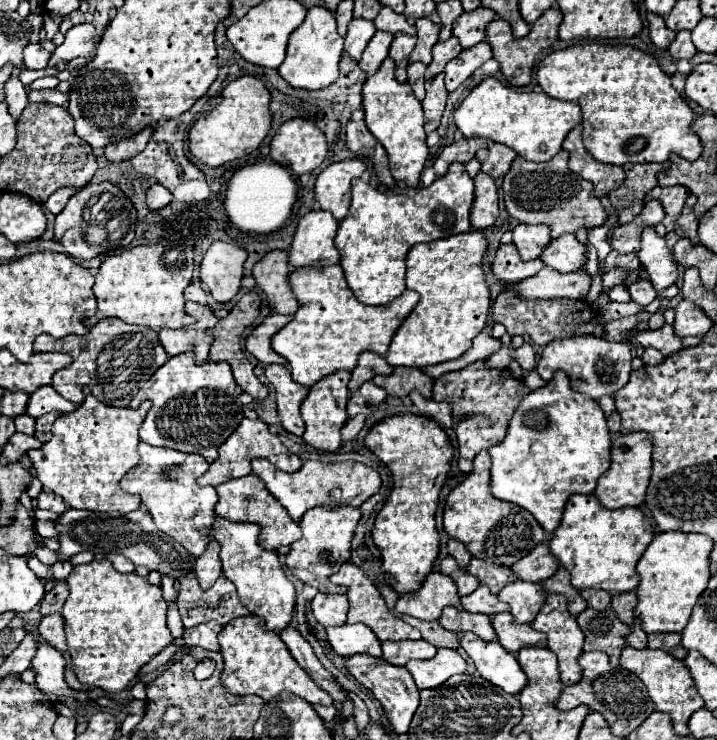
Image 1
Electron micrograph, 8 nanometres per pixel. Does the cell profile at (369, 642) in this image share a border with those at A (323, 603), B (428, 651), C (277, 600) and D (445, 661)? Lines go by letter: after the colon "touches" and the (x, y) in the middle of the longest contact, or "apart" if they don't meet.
A: touches (335, 625)
B: touches (381, 650)
C: apart
D: apart

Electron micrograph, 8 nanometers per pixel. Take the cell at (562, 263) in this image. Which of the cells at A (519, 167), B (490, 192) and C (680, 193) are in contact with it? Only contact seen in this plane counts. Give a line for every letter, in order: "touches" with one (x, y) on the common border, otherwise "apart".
A: touches (562, 234)
B: apart
C: apart

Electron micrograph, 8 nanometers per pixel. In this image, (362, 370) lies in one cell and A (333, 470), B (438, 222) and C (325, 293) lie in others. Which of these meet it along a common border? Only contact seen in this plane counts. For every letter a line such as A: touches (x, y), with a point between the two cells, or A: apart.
A: apart
B: apart
C: touches (365, 351)

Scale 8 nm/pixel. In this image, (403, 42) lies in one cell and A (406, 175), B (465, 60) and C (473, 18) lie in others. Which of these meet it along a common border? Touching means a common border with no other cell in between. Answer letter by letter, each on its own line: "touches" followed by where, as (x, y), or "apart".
A: touches (394, 70)
B: apart
C: apart

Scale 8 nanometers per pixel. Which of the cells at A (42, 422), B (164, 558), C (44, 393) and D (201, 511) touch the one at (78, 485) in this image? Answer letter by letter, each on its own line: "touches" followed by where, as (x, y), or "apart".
A: touches (51, 430)
B: touches (102, 511)
C: touches (70, 410)
D: touches (126, 472)

